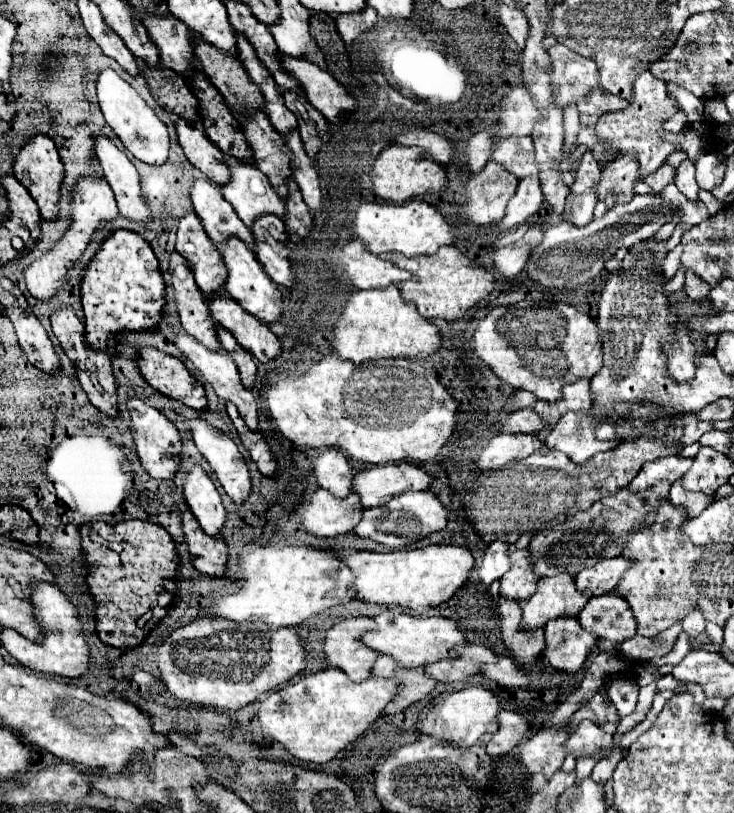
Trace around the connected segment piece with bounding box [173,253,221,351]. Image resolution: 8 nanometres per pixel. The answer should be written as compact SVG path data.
M175 253L173 265L181 267L181 275L175 277L175 301L177 301L179 319L181 319L183 329L207 349L211 351L221 349L221 343L217 339L217 325L211 319L207 301L197 289L189 263L179 253Z

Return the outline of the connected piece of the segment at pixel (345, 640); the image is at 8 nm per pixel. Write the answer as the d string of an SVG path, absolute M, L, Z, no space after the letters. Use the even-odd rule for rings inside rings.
M351 617L339 621L325 631L325 655L331 667L343 669L351 681L359 683L371 675L379 651L373 651L361 641L365 631L375 631L377 625L369 617Z

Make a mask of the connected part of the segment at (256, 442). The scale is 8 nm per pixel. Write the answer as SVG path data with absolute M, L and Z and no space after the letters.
M227 403L227 413L229 413L229 417L231 417L231 421L233 421L233 425L235 425L239 437L241 437L243 447L251 453L251 457L253 457L253 461L257 463L259 471L261 471L265 477L271 477L271 479L273 479L273 477L277 475L277 463L275 463L275 459L273 459L273 455L271 455L271 451L269 451L269 447L267 447L263 435L261 435L261 433L253 433L253 431L245 425L245 421L241 421L237 409L233 409L233 405L229 405L229 403Z

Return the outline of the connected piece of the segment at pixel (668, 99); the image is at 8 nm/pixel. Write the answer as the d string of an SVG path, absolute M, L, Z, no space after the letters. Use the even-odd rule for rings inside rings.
M649 71L641 73L635 81L635 95L625 111L617 111L611 115L603 115L597 123L597 135L601 141L613 141L613 147L619 147L619 155L635 155L639 161L639 177L647 177L649 173L657 171L667 155L675 151L675 147L661 139L663 123L671 119L679 111L677 101L669 95L667 83L653 77Z

